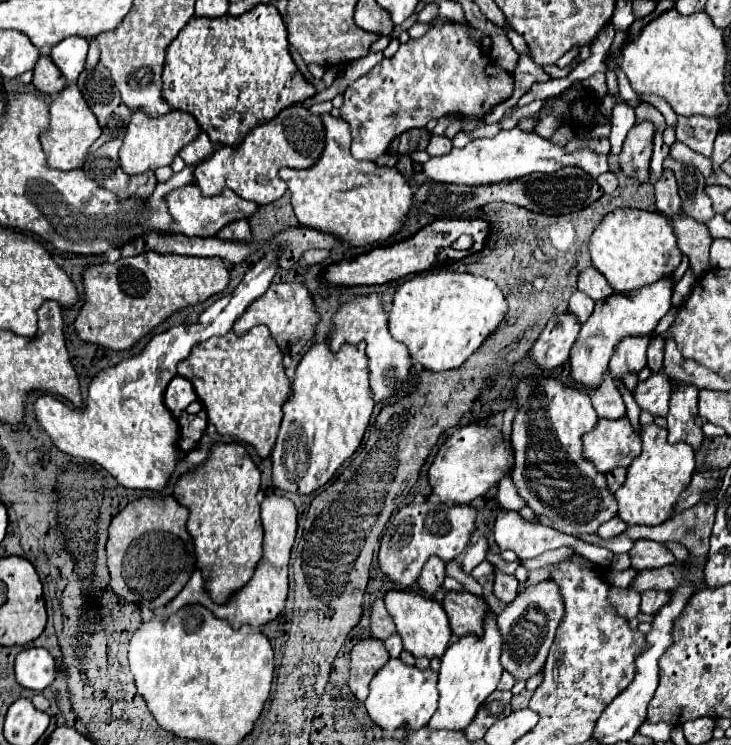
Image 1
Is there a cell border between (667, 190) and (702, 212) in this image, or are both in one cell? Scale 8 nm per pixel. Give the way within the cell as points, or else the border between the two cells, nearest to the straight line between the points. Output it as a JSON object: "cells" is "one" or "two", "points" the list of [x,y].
{"cells":"two","points":[[664,168],[667,168],[669,169],[669,171],[672,171],[673,175],[676,177],[681,200],[681,215]]}

